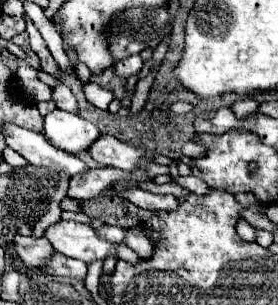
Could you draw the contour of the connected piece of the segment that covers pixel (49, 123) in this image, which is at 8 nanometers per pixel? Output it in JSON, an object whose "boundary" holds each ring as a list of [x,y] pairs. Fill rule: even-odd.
{"boundary":[[[64,110],[50,112],[44,118],[44,130],[56,148],[66,150],[70,154],[86,150],[100,136],[92,122]]]}

